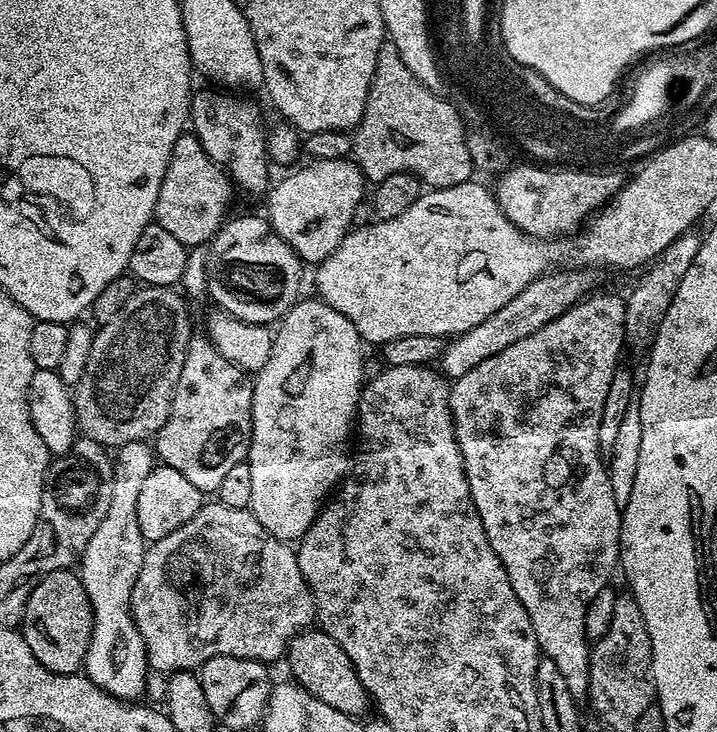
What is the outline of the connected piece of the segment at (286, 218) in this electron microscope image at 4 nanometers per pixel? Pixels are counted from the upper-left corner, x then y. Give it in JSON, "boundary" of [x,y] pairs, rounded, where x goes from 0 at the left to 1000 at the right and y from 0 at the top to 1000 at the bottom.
{"boundary":[[[491,216],[437,217],[425,230],[417,230],[372,258],[371,299],[393,331],[403,333],[425,362],[439,363],[466,347],[477,325],[492,310],[497,288],[510,273],[510,247]]]}

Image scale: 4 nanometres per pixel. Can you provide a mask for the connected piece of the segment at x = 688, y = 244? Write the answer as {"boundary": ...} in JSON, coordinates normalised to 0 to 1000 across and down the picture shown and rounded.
{"boundary":[[[968,314],[954,317],[940,328],[909,357],[893,374],[895,376],[880,402],[872,406],[870,422],[873,423],[873,445],[870,447],[872,469],[887,478],[902,477],[915,462],[915,454],[921,448],[923,434],[933,422],[934,413],[955,378],[957,369],[968,355],[968,348],[976,340],[978,321]]]}

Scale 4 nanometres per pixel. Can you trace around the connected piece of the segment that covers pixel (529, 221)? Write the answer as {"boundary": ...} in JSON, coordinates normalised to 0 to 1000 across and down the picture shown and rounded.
{"boundary":[[[727,231],[714,235],[703,246],[697,257],[699,279],[709,287],[710,295],[714,295],[720,305],[728,307],[728,314],[735,322],[749,325],[792,325],[799,320],[808,318],[816,310],[817,302],[827,292],[837,288],[868,255],[865,235],[854,234],[848,240],[808,240],[798,236],[749,235],[741,231]]]}

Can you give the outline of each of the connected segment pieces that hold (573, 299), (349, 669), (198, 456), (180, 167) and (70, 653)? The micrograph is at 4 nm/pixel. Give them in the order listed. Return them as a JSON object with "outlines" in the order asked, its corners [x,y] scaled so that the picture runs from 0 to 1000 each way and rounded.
{"outlines":[[[[795,366],[791,369],[771,369],[752,377],[728,402],[711,407],[700,423],[689,423],[683,434],[676,434],[674,440],[667,440],[656,451],[650,451],[635,462],[626,463],[621,469],[619,480],[615,481],[611,493],[611,503],[626,520],[644,516],[644,511],[656,511],[667,495],[678,495],[678,489],[689,489],[689,484],[700,484],[706,473],[717,473],[727,462],[739,462],[739,456],[746,456],[749,451],[756,451],[773,434],[778,434],[795,423],[808,410],[833,398],[830,366]]],[[[449,861],[417,863],[402,881],[400,902],[402,913],[407,917],[406,928],[438,954],[466,964],[466,970],[502,975],[508,966],[515,966],[513,947],[508,944],[488,899],[483,899],[483,888],[477,888],[477,883],[471,883],[460,866]]],[[[269,458],[243,533],[237,566],[215,597],[215,617],[222,633],[248,642],[279,672],[296,675],[324,638],[342,633],[349,602],[351,519],[326,495],[315,495],[289,458]]],[[[254,184],[248,189],[248,194],[243,194],[237,227],[232,227],[232,243],[226,243],[226,254],[220,260],[216,305],[223,306],[226,314],[233,314],[243,325],[248,325],[248,331],[254,331],[261,340],[289,335],[307,316],[319,294],[318,277],[324,273],[324,262],[326,264],[326,253],[318,245],[317,235],[297,221],[287,210],[287,205],[282,205],[282,194],[276,194],[273,184]]],[[[88,776],[64,784],[50,796],[42,817],[36,822],[31,865],[42,893],[75,921],[98,922],[110,919],[117,911],[120,888],[126,883],[128,870],[128,829],[126,817],[120,817],[120,806],[114,801],[110,786],[105,780]]]]}

